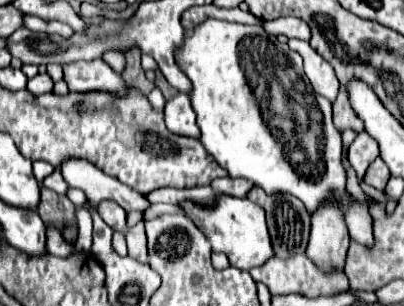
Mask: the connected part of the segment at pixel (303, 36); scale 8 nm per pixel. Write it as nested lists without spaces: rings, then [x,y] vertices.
[[[293,16],[263,22],[263,28],[269,34],[285,34],[287,38],[299,38],[299,40],[307,40],[307,42],[311,38],[311,28],[301,18],[293,18]]]

